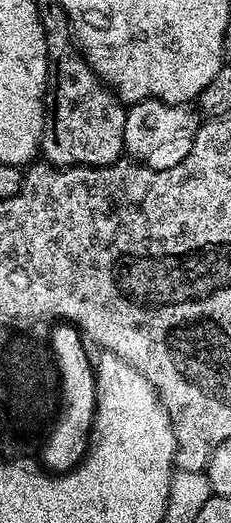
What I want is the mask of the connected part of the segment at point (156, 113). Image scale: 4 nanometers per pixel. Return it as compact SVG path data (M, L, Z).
M152 97L145 101L131 102L126 109L124 153L131 160L151 169L178 167L178 163L190 155L201 124L197 110L188 105L171 105L155 101Z

